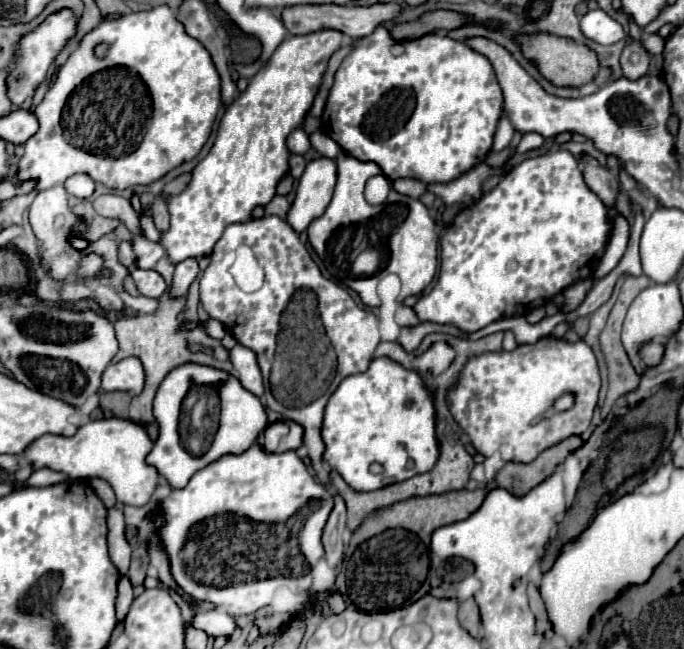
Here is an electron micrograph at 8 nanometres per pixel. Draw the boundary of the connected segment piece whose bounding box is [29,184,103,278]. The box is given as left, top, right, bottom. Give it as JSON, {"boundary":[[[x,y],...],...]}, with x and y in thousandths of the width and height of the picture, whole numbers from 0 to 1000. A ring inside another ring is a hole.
{"boundary":[[[89,284],[69,290],[69,293],[60,293],[51,302],[51,308],[42,320],[42,345],[48,348],[48,357],[60,376],[60,398],[63,398],[63,407],[72,410],[75,425],[80,425],[80,428],[101,428],[107,422],[136,425],[145,419],[145,413],[151,407],[151,401],[145,394],[133,391],[127,398],[118,398],[121,388],[113,388],[98,376],[98,367],[104,364],[104,351],[113,345],[113,333],[101,324],[98,296]]]}

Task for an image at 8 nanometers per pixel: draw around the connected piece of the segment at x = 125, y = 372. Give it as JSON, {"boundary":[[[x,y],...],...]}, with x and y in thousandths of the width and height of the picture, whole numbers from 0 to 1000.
{"boundary":[[[183,552],[171,561],[159,561],[151,573],[151,601],[156,604],[192,604],[194,610],[209,601],[212,576],[203,552]]]}

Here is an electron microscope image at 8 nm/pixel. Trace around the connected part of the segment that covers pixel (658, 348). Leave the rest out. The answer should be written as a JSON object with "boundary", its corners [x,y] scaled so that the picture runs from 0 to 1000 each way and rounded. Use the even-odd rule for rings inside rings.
{"boundary":[[[952,524],[934,536],[934,549],[943,564],[961,564],[969,552],[969,530],[963,524]]]}

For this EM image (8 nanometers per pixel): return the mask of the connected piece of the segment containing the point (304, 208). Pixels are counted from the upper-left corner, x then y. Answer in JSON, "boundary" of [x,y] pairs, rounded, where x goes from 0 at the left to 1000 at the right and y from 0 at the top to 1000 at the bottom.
{"boundary":[[[463,243],[446,256],[446,265],[434,287],[431,311],[423,324],[420,342],[431,357],[443,357],[455,339],[466,336],[484,311],[484,293],[490,290],[490,247]]]}

